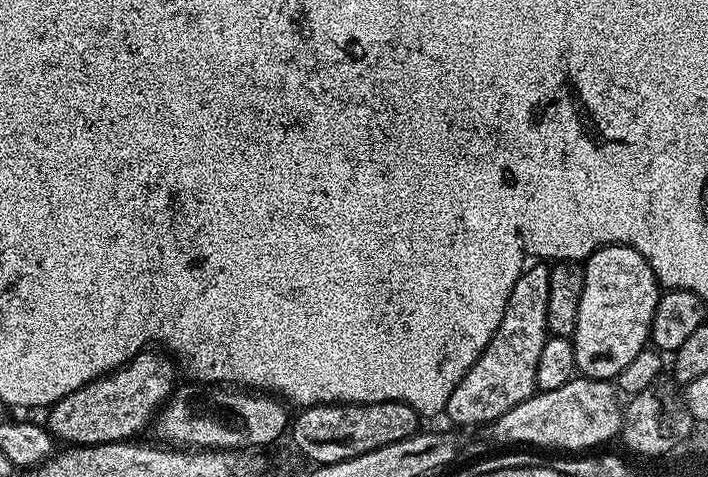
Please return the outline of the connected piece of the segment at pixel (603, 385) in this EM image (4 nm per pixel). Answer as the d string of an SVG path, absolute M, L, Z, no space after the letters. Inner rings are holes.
M577 375L566 382L566 386L558 386L558 390L533 392L530 398L518 402L518 406L506 410L506 414L487 425L486 432L500 446L557 448L555 451L560 454L584 454L589 450L599 449L596 447L607 440L615 441L619 437L623 421L624 410L617 385Z

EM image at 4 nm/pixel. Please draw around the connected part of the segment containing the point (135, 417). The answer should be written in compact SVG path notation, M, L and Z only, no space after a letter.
M145 350L124 363L123 368L98 377L94 382L66 394L58 402L54 402L46 412L46 427L57 441L68 446L81 444L109 444L119 440L132 440L143 428L147 429L155 420L157 412L172 399L176 384L176 372L172 369L171 355L160 350Z

